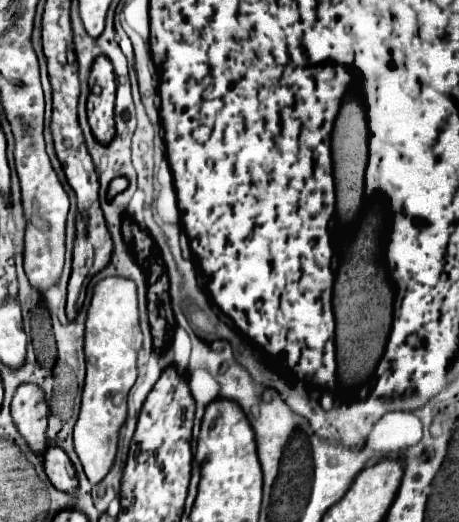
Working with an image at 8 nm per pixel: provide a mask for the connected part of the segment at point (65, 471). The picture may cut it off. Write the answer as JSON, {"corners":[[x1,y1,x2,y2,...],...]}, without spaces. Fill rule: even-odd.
{"corners":[[48,445,46,453,42,455,42,461,44,461,50,483,58,491,74,495,74,491,78,489,78,479,76,479,76,471,74,471,74,465,70,463,68,455,60,447]]}

